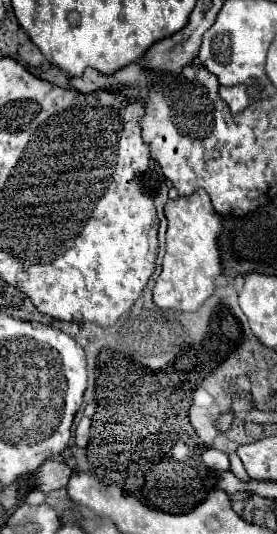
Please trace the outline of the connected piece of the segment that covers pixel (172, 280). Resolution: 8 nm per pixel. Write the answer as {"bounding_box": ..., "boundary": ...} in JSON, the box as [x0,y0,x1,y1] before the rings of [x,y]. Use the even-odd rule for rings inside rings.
{"bounding_box":[152,188,222,312],"boundary":[[[200,188],[192,196],[180,196],[176,200],[170,200],[164,208],[168,230],[166,230],[166,254],[162,258],[162,272],[156,280],[156,286],[152,290],[152,300],[158,308],[164,310],[180,310],[180,312],[196,312],[208,296],[214,292],[214,276],[220,274],[220,254],[218,254],[218,234],[222,230],[222,218],[214,212],[208,194]]]}

